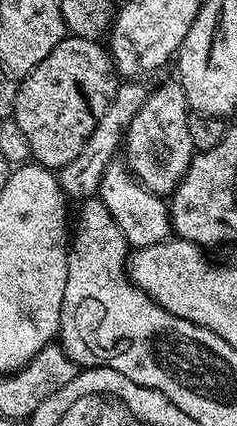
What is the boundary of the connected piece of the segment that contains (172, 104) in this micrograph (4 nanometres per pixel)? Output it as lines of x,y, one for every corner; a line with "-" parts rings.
172,80
149,93
138,116
134,116
130,124
128,137
122,148
125,155
128,153
126,165
136,181
150,193
171,196
190,168
194,151
190,140
189,113
186,92
180,87
179,81

